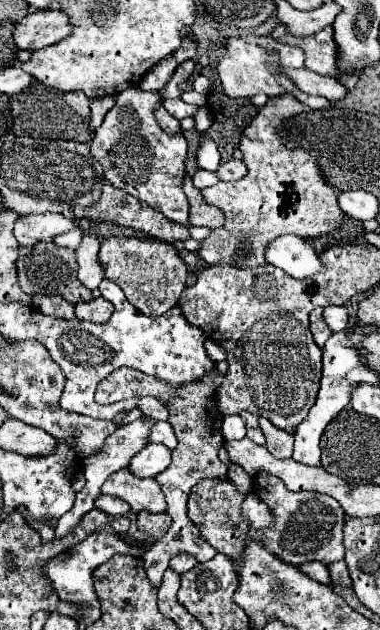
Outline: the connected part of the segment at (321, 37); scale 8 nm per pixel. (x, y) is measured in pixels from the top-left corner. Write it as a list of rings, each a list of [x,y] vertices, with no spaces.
[[[282,24],[274,28],[272,38],[290,46],[298,46],[304,50],[306,68],[324,76],[340,76],[336,68],[336,44],[334,44],[334,28],[326,26],[324,30],[312,36],[292,36]]]

